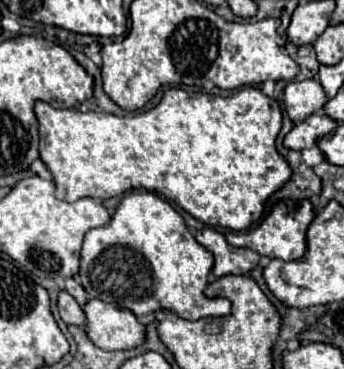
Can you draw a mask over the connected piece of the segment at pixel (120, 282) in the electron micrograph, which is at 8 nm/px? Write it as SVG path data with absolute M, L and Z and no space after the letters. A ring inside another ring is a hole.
M130 192L124 196L110 224L88 230L80 258L80 280L90 298L116 302L146 316L158 310L172 310L186 320L228 316L232 302L206 296L208 274L214 256L190 234L184 218L154 192Z

